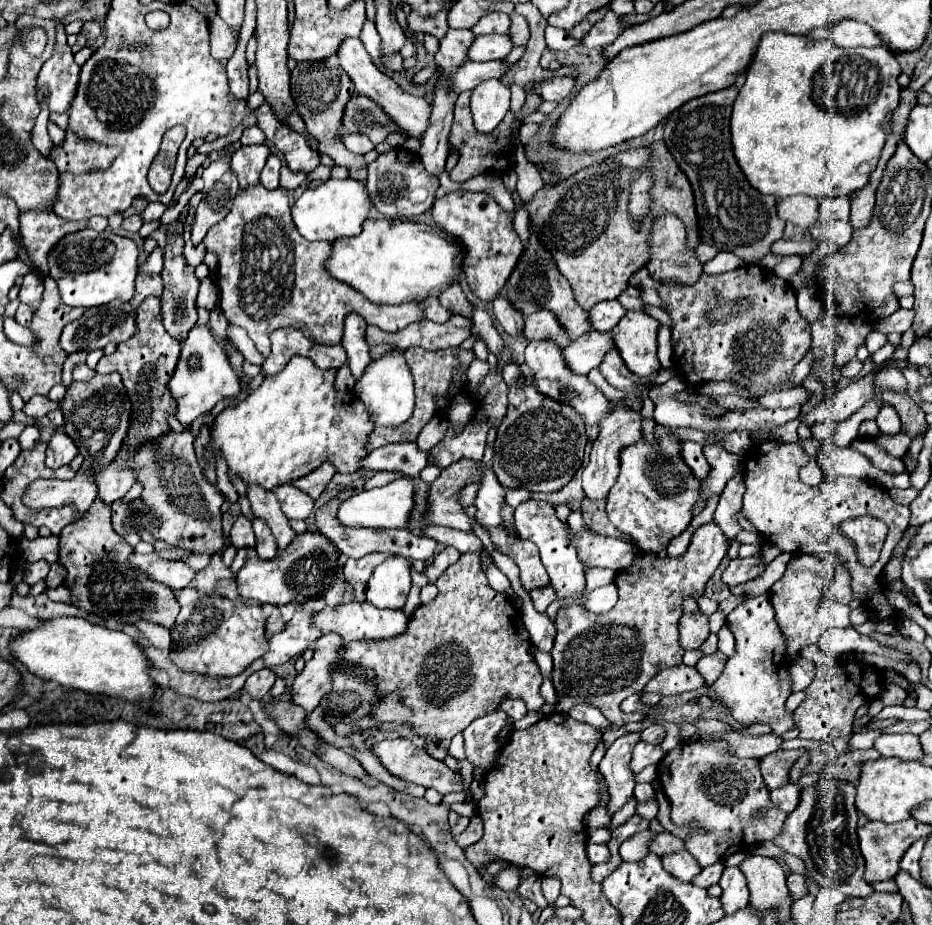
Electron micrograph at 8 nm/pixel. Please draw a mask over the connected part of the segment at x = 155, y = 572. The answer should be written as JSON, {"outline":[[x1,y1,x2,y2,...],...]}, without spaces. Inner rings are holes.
{"outline":[[157,551,149,555,133,555,131,563,133,567,143,569,153,579,159,579,159,583,165,583,173,591,187,587,195,577,195,571,185,561,163,559]]}

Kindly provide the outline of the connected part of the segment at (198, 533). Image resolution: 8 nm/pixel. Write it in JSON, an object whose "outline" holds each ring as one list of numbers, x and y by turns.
{"outline":[[171,431,169,435,163,435,157,443,141,447,137,457,133,457,133,467,137,471,137,481,143,485,141,499,159,517,159,529,153,531,155,539,189,549,193,553,215,553,223,547,219,511,223,503,223,493,205,481,195,459,191,431]]}

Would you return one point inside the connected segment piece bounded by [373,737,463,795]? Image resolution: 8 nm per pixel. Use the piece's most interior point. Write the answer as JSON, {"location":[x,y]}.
{"location":[403,758]}

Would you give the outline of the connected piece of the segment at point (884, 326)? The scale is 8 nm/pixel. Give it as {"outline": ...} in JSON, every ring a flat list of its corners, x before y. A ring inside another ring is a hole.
{"outline":[[911,307,911,309,899,309,895,315,877,321,875,327,877,327,879,331,883,331,885,335,891,333,891,331,903,335,903,333,913,325,913,317,915,317,915,309,913,309,913,307]]}

